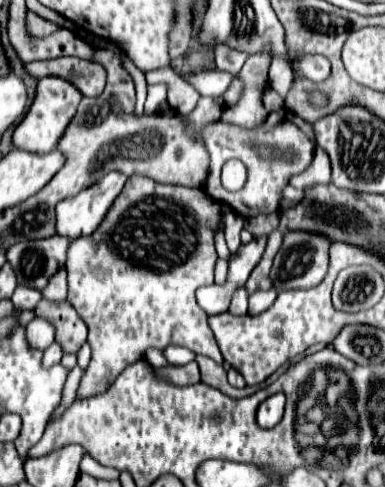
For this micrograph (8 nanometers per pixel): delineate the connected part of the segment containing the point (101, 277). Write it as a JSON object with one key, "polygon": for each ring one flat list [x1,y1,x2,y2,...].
{"polygon":[[131,175,123,187,123,191,119,193,119,197,115,199,115,203,111,205,111,209,107,211,105,219,101,221,101,225,95,229,95,235,87,235,87,237,79,237,79,239,73,239,71,245,69,245,69,253,67,253,67,275,69,275,69,301,71,305,75,307,75,311,79,313,79,317,87,323,89,327,89,345,91,345,91,351,93,351,93,357,91,357,91,363,89,367,85,369,85,375,81,379,81,385,79,385,79,391,77,391,77,397,87,397,87,395,97,395,97,391,105,391,115,379,117,375,129,365,133,363,135,359,141,359,145,355,145,349,147,347,157,347,157,349,163,349,163,347,169,347,169,345,179,345,179,347,187,347,191,349,193,353,201,353,201,355,207,355,211,357,217,365,223,365,223,357,221,357,221,351,213,339,213,333,207,325,207,319,205,319,205,313,201,313,201,307,197,305,195,301,195,291,197,287,201,285,213,285,213,269,215,269,215,263,217,263,217,251,215,251,215,231,221,227,221,221,223,221,223,207,213,201,209,195,205,195,203,189,195,189,195,187,185,187,185,185,169,185,169,183,159,183,151,177,145,177,145,175]]}

